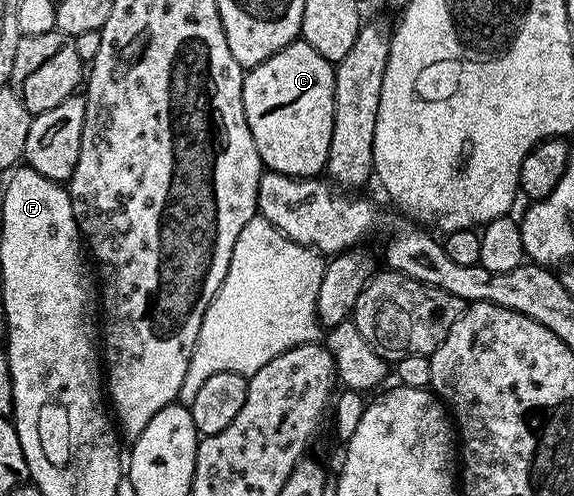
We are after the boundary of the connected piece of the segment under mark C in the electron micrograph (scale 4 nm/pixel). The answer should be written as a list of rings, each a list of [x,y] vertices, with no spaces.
[[[298,39],[245,73],[243,111],[251,139],[255,139],[255,147],[261,156],[261,164],[268,172],[282,173],[288,177],[315,177],[324,170],[333,130],[334,72],[331,62],[319,55],[315,47]]]

